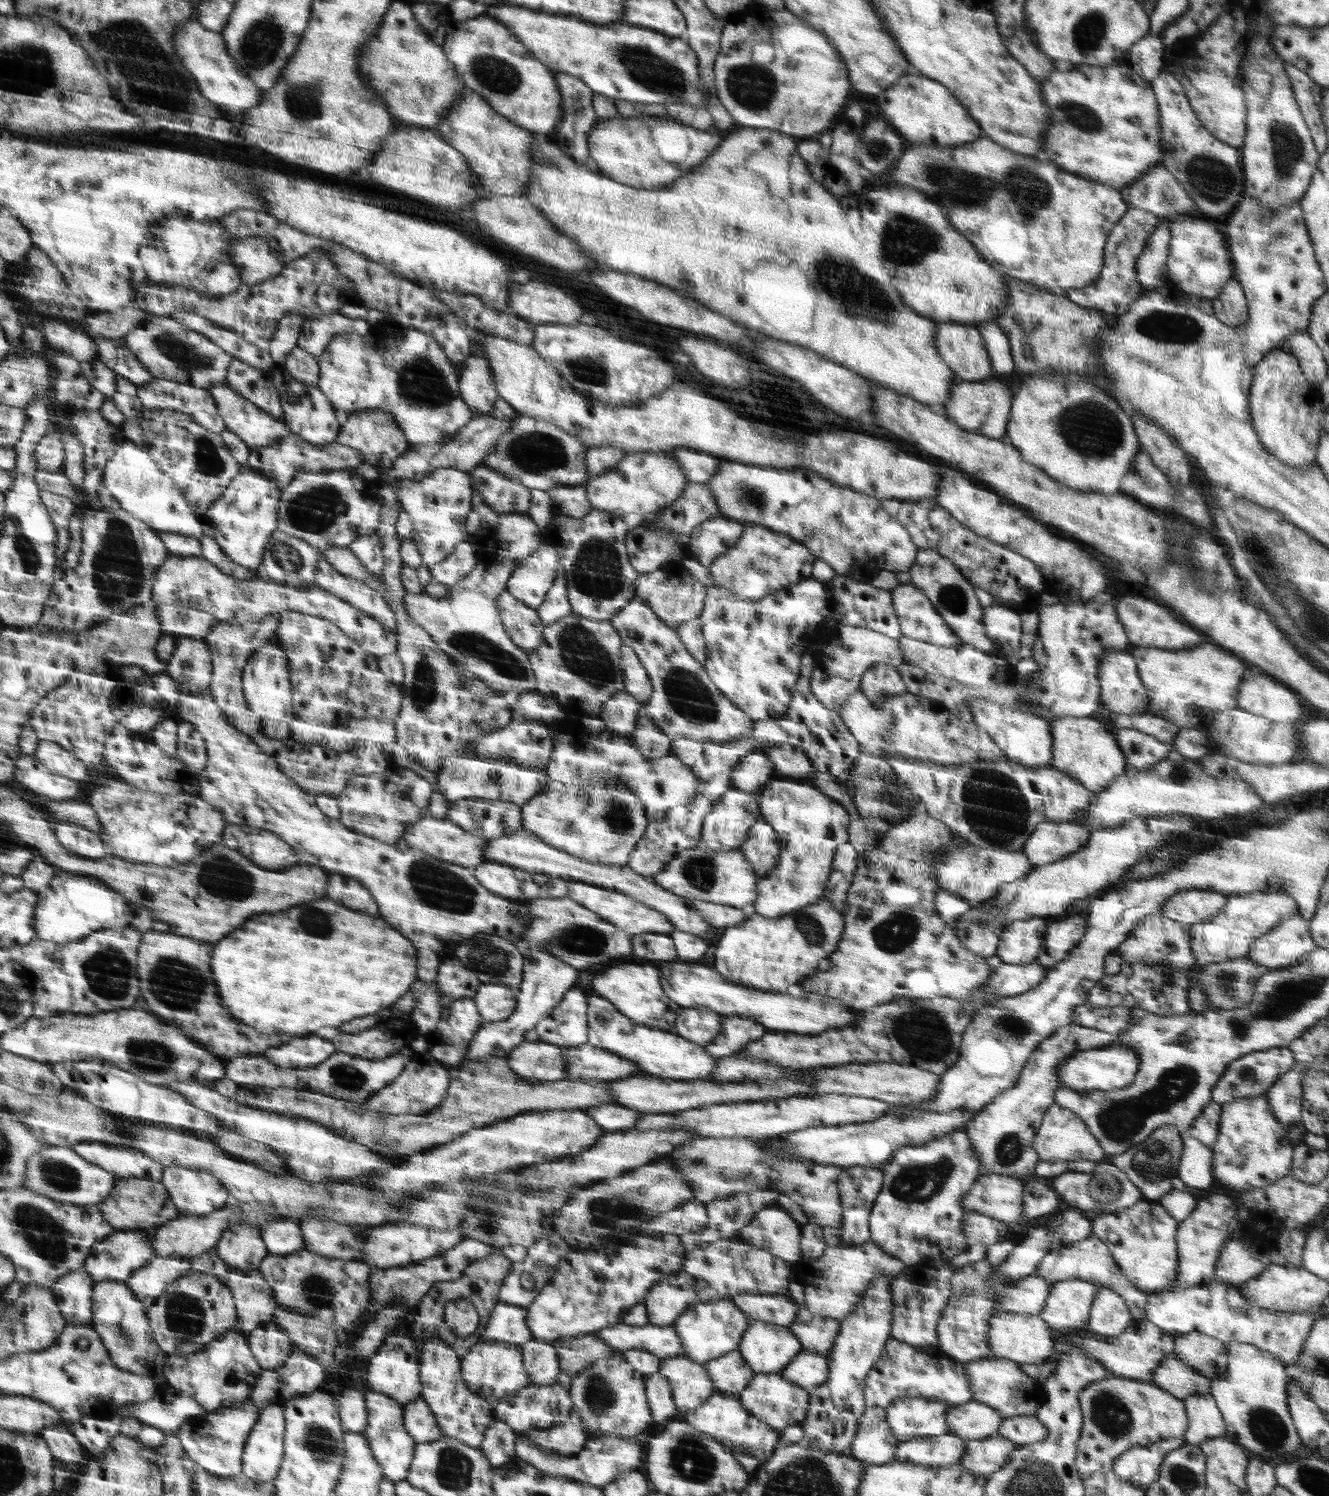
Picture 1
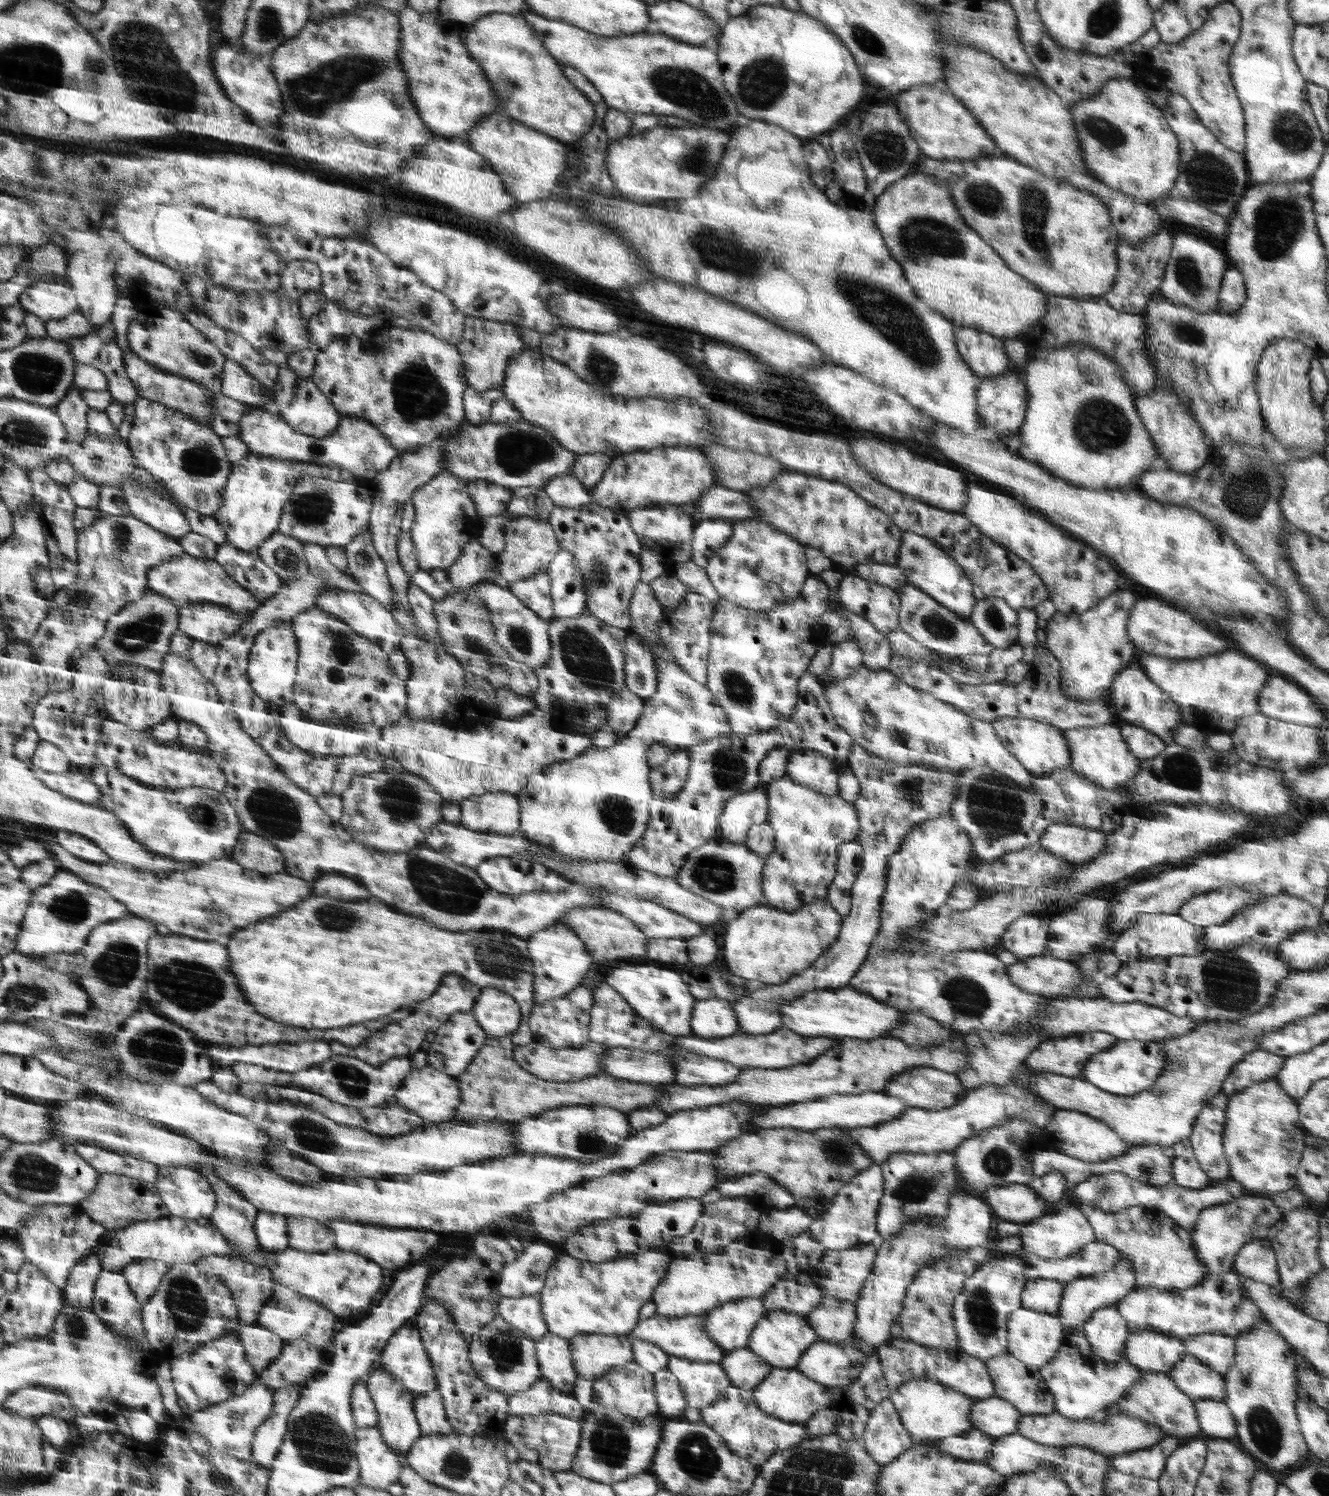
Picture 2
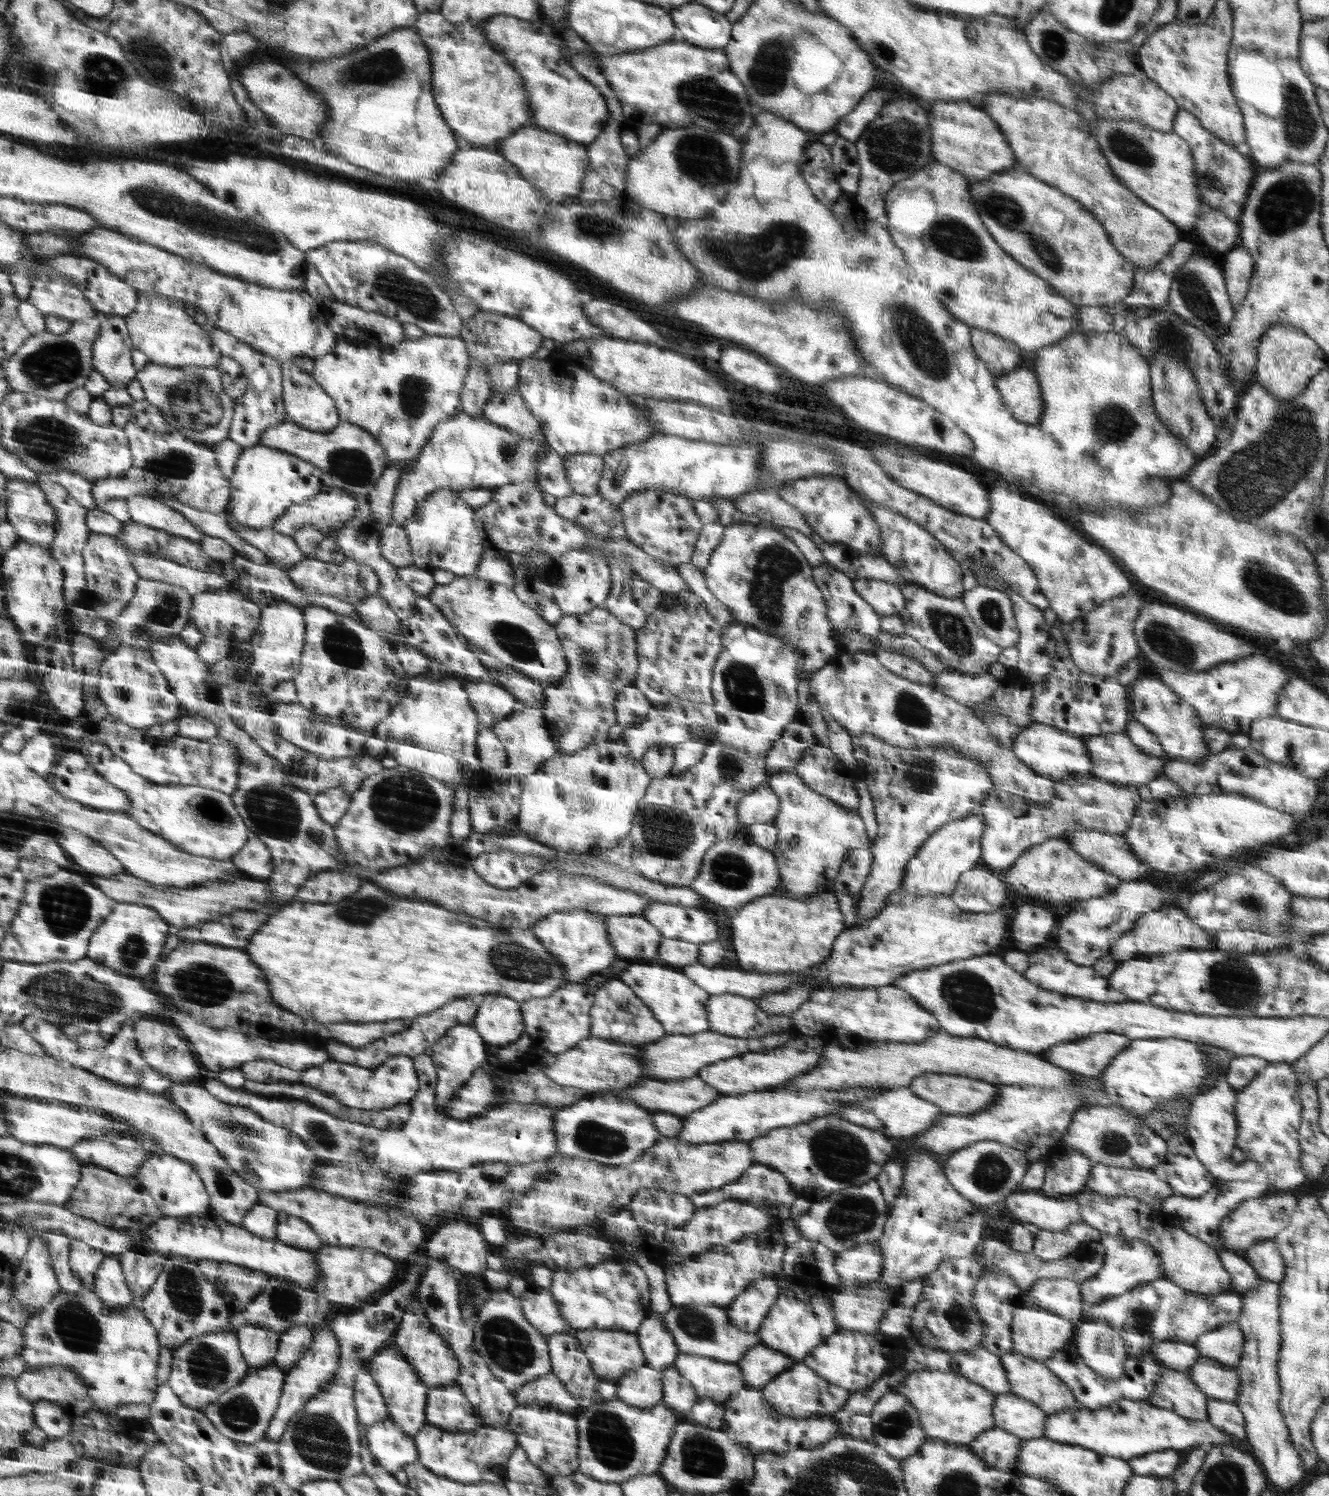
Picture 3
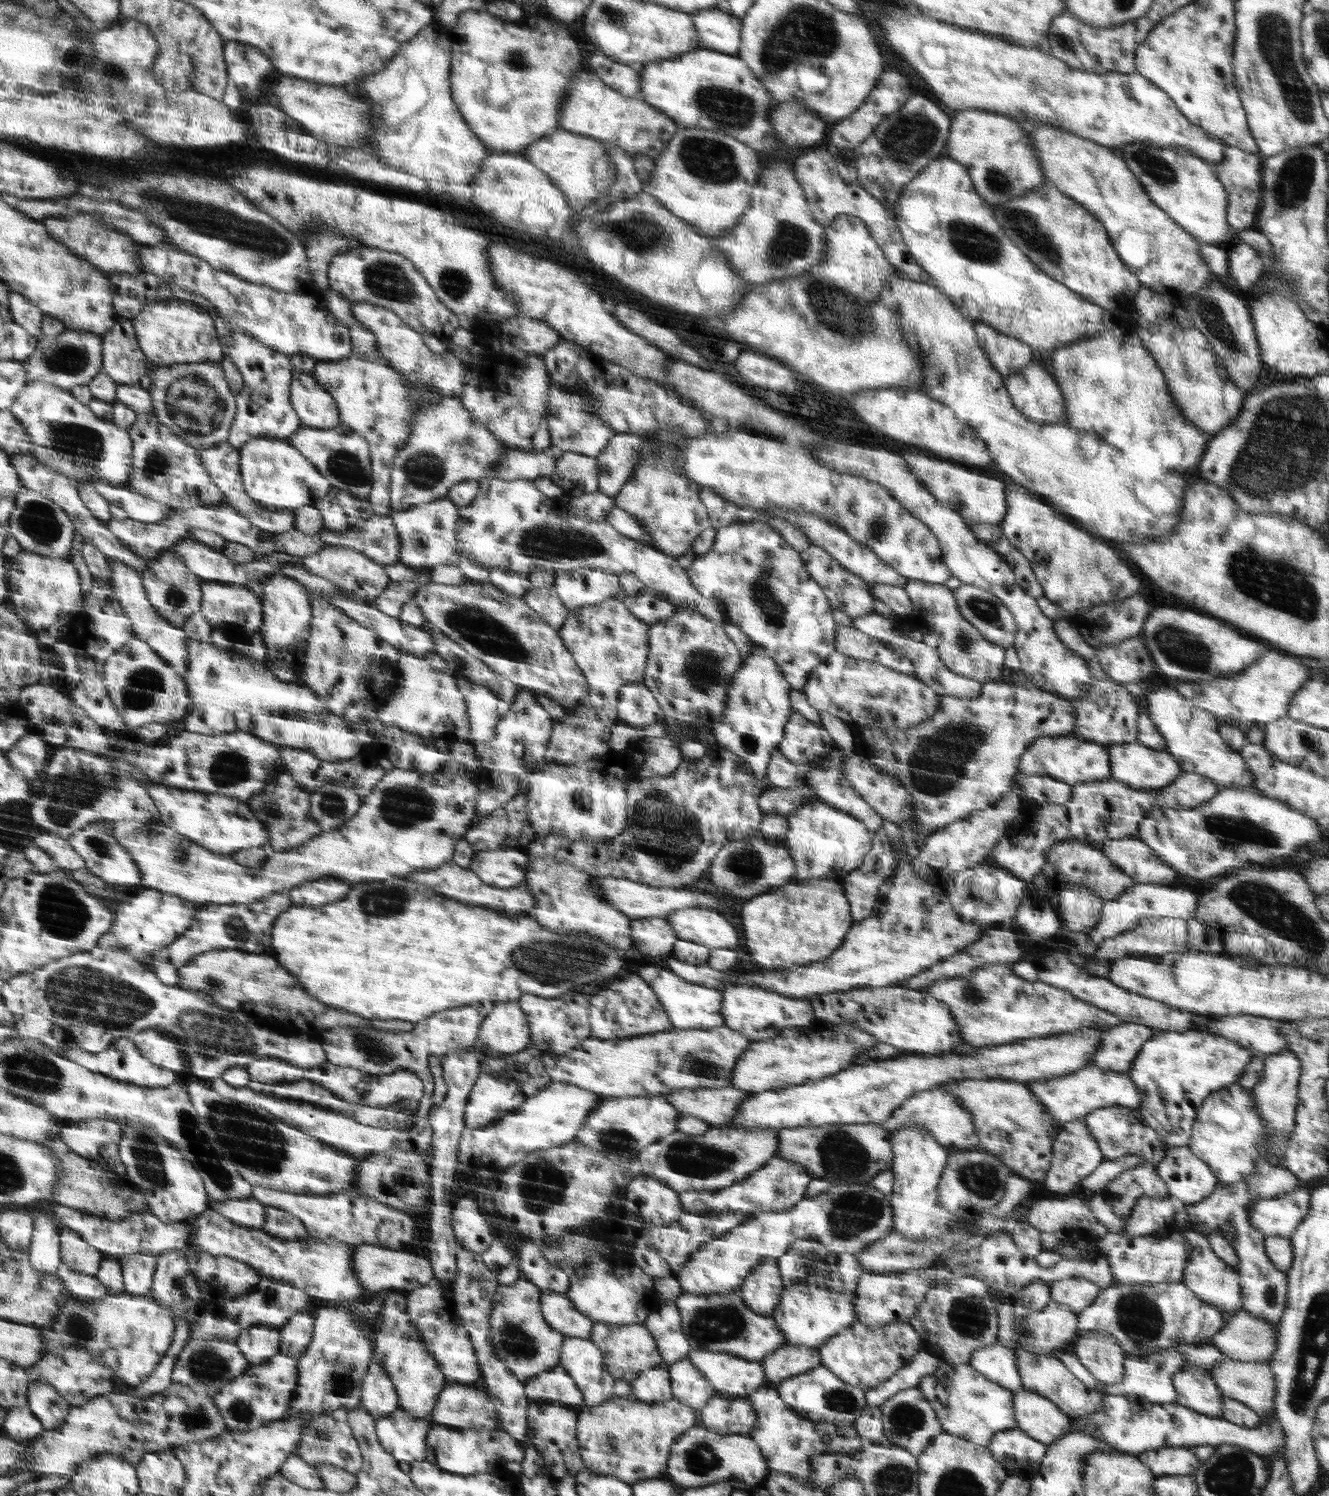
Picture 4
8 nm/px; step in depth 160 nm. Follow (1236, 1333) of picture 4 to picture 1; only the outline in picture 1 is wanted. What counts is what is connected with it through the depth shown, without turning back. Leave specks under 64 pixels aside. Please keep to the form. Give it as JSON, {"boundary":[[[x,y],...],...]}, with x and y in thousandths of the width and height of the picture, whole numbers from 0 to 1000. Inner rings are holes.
{"boundary":[[[904,891],[884,893],[883,906],[904,920],[914,923],[921,921],[924,899]]]}

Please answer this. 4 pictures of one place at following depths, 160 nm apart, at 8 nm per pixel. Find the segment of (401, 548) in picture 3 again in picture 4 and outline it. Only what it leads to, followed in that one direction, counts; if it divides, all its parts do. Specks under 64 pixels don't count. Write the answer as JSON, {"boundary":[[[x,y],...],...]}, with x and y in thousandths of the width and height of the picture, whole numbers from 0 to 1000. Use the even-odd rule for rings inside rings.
{"boundary":[[[293,344],[278,346],[276,351],[263,353],[259,356],[248,356],[243,353],[239,358],[245,365],[257,365],[273,370],[287,378],[301,376],[299,355]]]}

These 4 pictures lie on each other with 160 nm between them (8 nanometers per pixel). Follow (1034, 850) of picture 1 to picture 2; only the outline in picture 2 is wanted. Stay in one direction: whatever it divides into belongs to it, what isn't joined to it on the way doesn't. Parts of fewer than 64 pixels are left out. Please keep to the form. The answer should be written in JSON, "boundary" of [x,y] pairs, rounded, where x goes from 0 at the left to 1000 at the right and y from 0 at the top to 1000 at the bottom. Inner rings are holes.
{"boundary":[[[793,550],[782,560],[783,567],[807,578],[825,575],[833,564],[831,557],[807,551]]]}

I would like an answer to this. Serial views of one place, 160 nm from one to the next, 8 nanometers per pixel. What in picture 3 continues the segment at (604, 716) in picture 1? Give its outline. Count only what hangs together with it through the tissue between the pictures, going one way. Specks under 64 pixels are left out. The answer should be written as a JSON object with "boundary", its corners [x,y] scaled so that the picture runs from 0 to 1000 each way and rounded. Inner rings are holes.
{"boundary":[[[473,459],[470,463],[467,463],[467,468],[464,468],[464,479],[467,479],[467,485],[474,487],[476,484],[483,483],[489,473],[491,471],[483,465],[483,463]]]}

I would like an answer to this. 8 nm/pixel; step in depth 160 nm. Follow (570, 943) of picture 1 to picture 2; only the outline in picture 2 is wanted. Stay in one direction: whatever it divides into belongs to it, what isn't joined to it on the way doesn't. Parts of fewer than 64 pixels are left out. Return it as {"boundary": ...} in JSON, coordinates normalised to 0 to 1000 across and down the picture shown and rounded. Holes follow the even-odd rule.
{"boundary":[[[451,606],[433,607],[421,612],[420,616],[427,618],[439,628],[440,634],[445,637],[446,643],[462,642],[464,640],[480,640],[486,638],[486,625],[480,618],[466,610]]]}

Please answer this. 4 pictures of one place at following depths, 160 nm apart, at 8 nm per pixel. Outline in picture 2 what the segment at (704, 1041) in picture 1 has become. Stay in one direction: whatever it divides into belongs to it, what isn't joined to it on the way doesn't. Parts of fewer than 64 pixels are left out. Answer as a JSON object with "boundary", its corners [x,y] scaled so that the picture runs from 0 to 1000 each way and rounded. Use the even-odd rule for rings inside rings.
{"boundary":[[[540,667],[524,668],[519,680],[520,691],[528,694],[547,693],[556,689],[552,671]]]}

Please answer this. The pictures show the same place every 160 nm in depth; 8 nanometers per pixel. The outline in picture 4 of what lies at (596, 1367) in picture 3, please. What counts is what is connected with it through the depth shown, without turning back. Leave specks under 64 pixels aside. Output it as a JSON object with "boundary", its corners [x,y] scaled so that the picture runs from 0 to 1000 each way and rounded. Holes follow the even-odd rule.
{"boundary":[[[449,884],[445,888],[445,893],[443,896],[453,904],[455,913],[464,923],[475,924],[483,918],[483,917],[495,914],[499,910],[498,904],[494,896],[491,894],[484,884],[465,886],[457,884]]]}

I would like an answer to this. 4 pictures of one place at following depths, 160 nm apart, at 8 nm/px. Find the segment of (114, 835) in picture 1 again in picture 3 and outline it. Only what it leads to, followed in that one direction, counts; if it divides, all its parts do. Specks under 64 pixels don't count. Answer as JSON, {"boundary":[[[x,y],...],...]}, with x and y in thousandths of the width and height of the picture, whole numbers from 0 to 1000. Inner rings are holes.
{"boundary":[[[65,493],[62,495],[62,497],[65,499],[62,502],[68,503],[68,508],[69,511],[72,511],[72,516],[75,516],[75,519],[78,519],[78,521],[81,521],[83,524],[87,524],[87,527],[96,529],[99,537],[96,544],[113,556],[135,566],[138,570],[170,576],[179,571],[189,560],[188,554],[172,530],[152,525],[114,524],[113,521],[101,517],[93,508],[87,507],[81,499],[74,497],[71,493]]]}

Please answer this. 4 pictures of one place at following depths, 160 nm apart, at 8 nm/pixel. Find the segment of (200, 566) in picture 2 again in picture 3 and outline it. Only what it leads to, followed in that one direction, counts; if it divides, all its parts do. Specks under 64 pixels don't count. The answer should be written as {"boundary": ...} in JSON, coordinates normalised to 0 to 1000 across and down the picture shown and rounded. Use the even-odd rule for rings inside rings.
{"boundary":[[[102,370],[99,374],[105,386],[120,388],[129,392],[135,392],[145,398],[157,394],[175,394],[168,383],[153,382],[114,370]]]}

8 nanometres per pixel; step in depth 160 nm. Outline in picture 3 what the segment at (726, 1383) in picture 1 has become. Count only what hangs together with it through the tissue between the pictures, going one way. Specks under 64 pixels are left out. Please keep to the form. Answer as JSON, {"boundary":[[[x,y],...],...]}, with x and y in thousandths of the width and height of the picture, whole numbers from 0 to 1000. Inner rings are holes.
{"boundary":[[[574,899],[566,901],[559,908],[553,910],[559,916],[561,926],[567,928],[576,927],[584,920],[598,913],[598,909],[586,902]]]}

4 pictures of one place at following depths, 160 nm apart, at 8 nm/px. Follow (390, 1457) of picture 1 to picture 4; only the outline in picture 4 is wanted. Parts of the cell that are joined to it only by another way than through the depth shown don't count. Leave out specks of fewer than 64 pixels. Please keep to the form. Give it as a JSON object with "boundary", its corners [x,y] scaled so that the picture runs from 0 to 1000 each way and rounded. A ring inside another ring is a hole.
{"boundary":[[[293,862],[288,865],[286,886],[282,892],[281,908],[288,912],[291,919],[297,924],[300,934],[300,941],[313,948],[324,947],[328,939],[328,934],[337,925],[333,914],[328,910],[327,906],[322,904],[313,886],[306,877],[306,866]]]}

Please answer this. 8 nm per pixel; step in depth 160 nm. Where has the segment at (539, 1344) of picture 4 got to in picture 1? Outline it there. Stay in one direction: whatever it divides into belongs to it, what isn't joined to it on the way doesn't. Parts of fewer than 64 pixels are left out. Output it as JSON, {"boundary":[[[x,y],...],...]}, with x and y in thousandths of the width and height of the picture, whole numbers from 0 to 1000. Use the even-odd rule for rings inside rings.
{"boundary":[[[360,897],[351,906],[347,908],[347,920],[350,926],[366,935],[370,940],[384,930],[391,930],[392,928],[400,925],[397,915],[394,914],[393,900],[388,898]]]}

